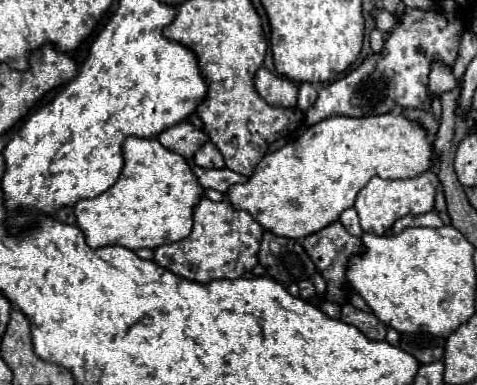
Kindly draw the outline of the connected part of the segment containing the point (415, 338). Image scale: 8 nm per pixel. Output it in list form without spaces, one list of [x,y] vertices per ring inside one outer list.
[[[417,332],[417,334],[403,334],[401,344],[405,352],[413,354],[421,364],[431,364],[435,360],[441,360],[445,354],[445,338]]]

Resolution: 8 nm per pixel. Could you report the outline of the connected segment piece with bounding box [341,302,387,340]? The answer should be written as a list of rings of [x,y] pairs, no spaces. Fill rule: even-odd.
[[[345,302],[343,304],[343,312],[341,312],[341,320],[347,322],[347,324],[357,326],[371,340],[385,340],[387,326],[381,320],[377,320],[373,312],[357,310],[355,306],[351,306],[349,302]]]

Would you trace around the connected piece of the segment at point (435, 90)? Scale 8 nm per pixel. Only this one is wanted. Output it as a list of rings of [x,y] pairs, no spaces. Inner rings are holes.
[[[435,62],[433,70],[429,74],[429,90],[431,90],[431,94],[439,96],[439,94],[443,94],[447,90],[453,90],[453,86],[457,86],[457,80],[455,80],[453,72],[445,64]]]

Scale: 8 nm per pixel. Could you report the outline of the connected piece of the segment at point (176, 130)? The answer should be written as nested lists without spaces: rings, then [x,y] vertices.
[[[181,122],[181,124],[161,132],[157,136],[157,140],[165,148],[181,154],[183,158],[191,158],[201,148],[201,144],[205,144],[209,140],[209,136],[205,130],[199,130],[189,122]]]

